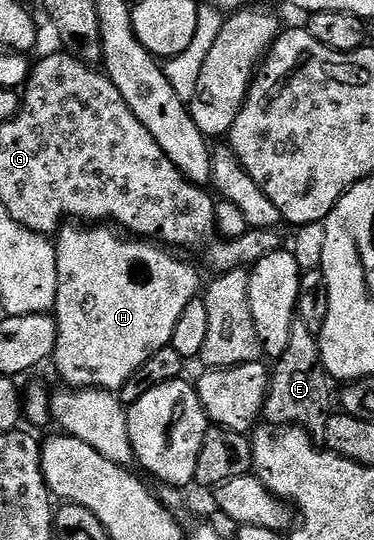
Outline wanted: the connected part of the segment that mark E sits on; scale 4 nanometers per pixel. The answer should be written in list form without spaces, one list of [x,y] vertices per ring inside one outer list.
[[[294,319],[287,350],[283,350],[283,354],[276,357],[274,364],[277,365],[272,365],[271,368],[264,419],[277,430],[292,426],[305,429],[314,438],[324,437],[327,422],[335,412],[335,392],[333,396],[332,388],[334,385],[321,361],[321,346],[318,337],[313,336],[311,330],[307,330],[307,326],[303,326],[301,320]]]

